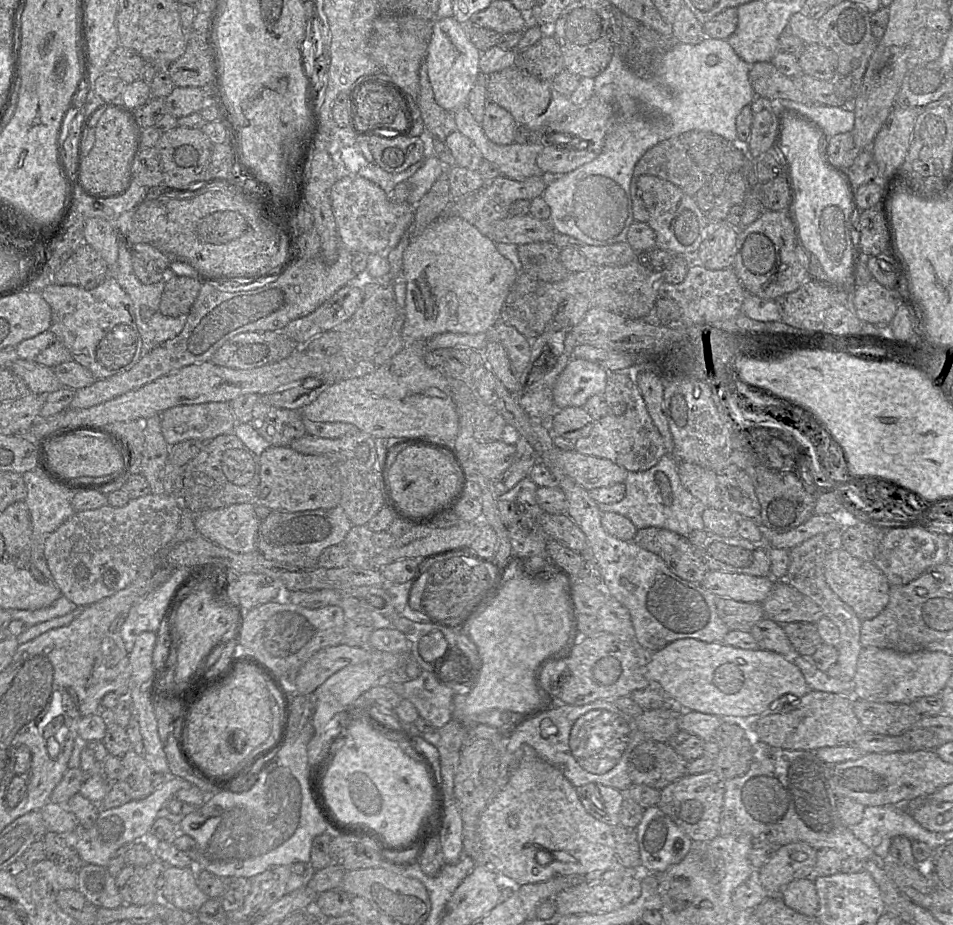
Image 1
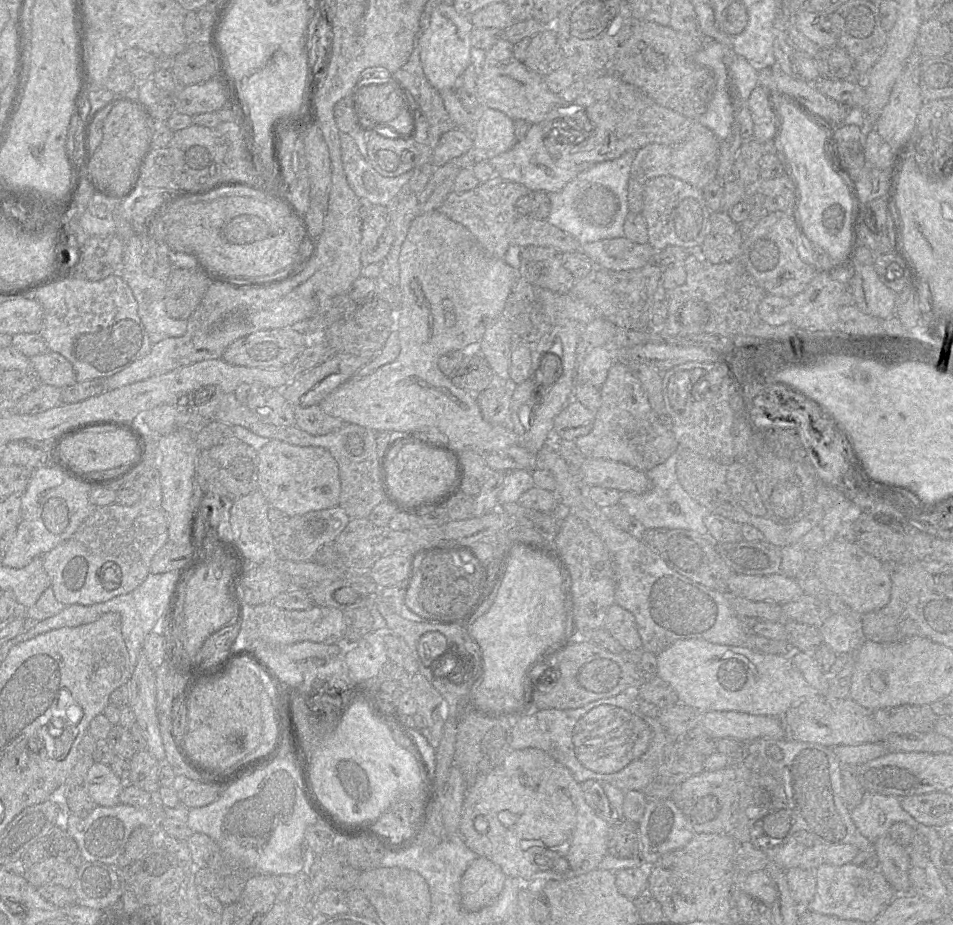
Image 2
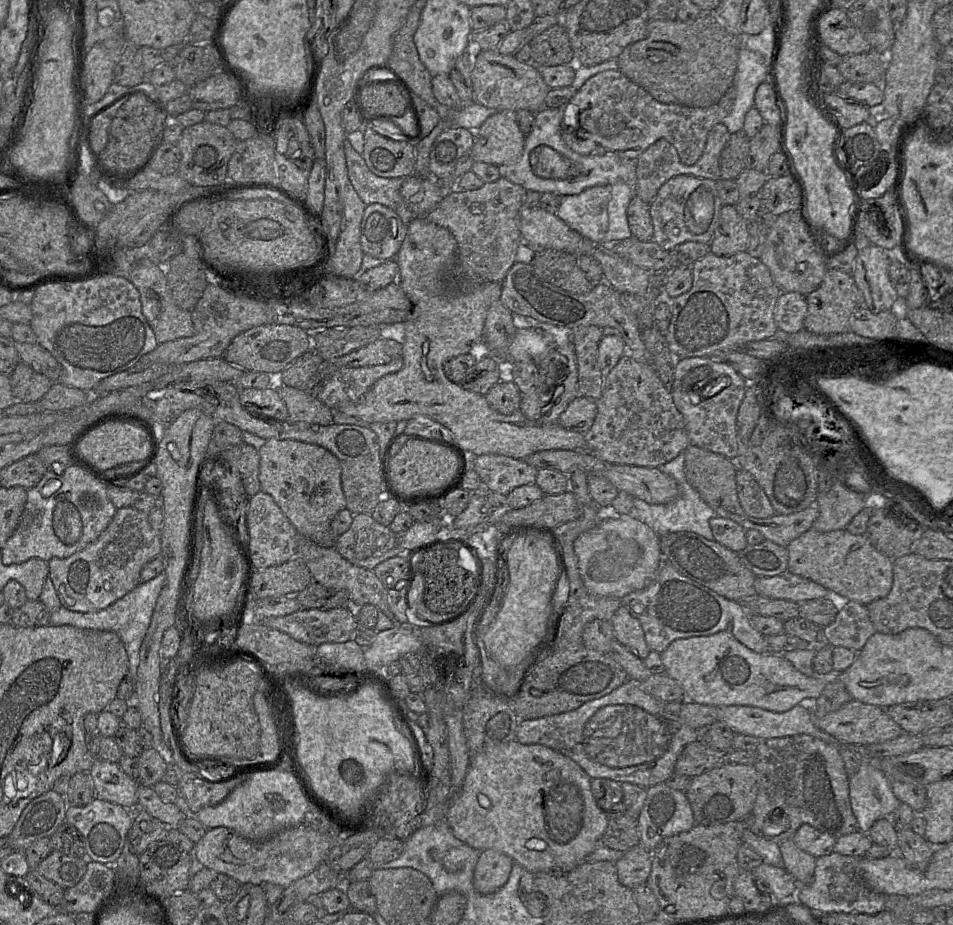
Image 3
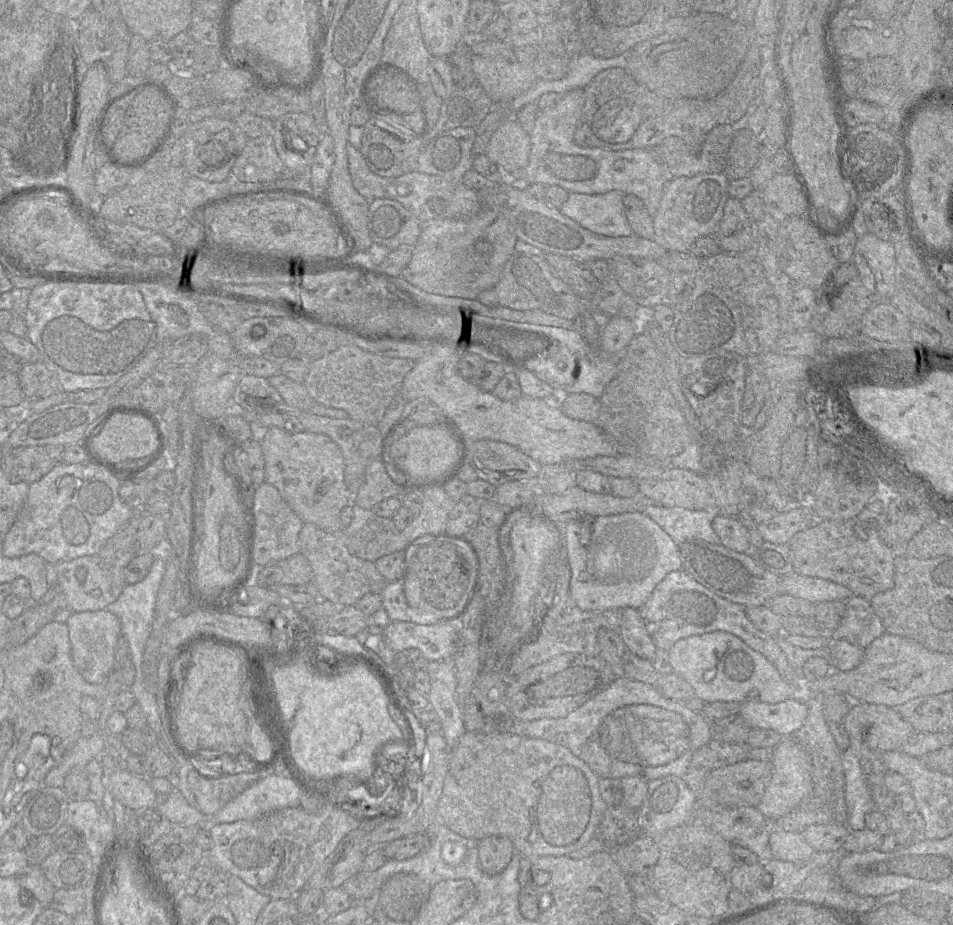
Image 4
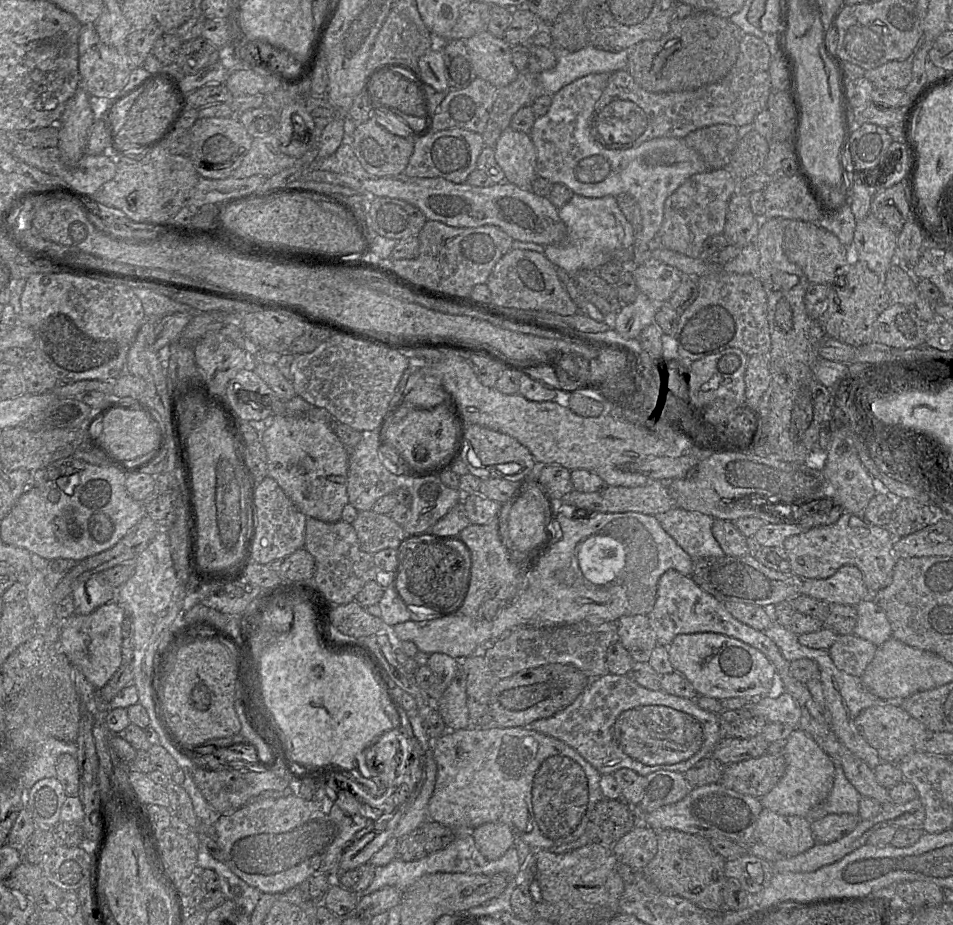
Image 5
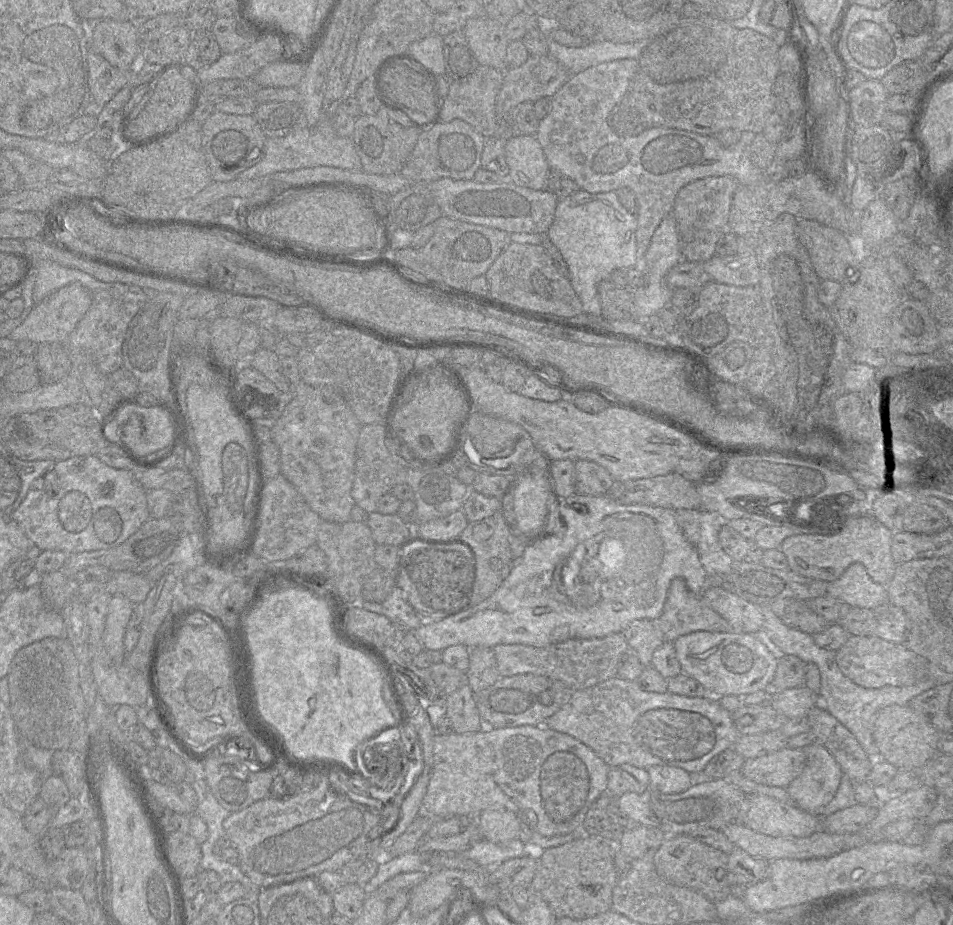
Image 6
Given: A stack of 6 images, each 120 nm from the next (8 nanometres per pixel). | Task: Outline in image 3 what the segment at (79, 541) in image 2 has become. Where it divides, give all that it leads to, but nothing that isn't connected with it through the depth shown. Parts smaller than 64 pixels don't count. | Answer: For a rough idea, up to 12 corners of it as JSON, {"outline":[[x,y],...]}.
{"outline":[[119,508],[94,542],[49,560],[61,606],[108,607],[140,583],[160,530]]}

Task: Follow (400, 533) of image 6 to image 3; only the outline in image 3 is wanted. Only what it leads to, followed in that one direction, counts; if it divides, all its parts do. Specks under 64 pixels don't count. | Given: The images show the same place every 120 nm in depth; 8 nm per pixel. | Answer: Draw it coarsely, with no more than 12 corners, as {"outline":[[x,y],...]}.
{"outline":[[354,514],[335,548],[374,569],[403,555],[397,535],[371,514]]}

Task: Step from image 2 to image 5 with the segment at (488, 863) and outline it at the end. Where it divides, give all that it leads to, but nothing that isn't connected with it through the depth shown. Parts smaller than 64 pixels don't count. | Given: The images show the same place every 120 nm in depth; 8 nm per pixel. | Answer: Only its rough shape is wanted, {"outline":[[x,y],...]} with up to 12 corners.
{"outline":[[498,822],[471,831],[487,860],[500,858],[515,845],[511,829]]}

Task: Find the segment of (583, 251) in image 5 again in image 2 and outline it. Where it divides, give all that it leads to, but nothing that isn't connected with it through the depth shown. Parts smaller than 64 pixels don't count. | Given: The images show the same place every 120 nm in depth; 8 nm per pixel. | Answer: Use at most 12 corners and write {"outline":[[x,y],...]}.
{"outline":[[637,151],[549,194],[548,221],[586,244],[624,238]]}

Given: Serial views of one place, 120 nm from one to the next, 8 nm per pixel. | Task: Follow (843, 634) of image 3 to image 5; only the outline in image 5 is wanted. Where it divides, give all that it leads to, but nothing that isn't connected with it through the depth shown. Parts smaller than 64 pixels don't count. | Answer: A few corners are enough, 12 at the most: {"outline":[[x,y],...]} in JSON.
{"outline":[[873,599],[855,608],[853,634],[876,646],[892,637],[885,612]]}

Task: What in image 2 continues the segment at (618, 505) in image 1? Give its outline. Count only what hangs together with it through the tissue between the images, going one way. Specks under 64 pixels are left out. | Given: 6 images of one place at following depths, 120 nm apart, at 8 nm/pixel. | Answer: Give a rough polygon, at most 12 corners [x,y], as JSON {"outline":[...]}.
{"outline":[[677,455],[645,472],[650,488],[618,504],[636,531],[708,536],[708,509],[676,475]]}

